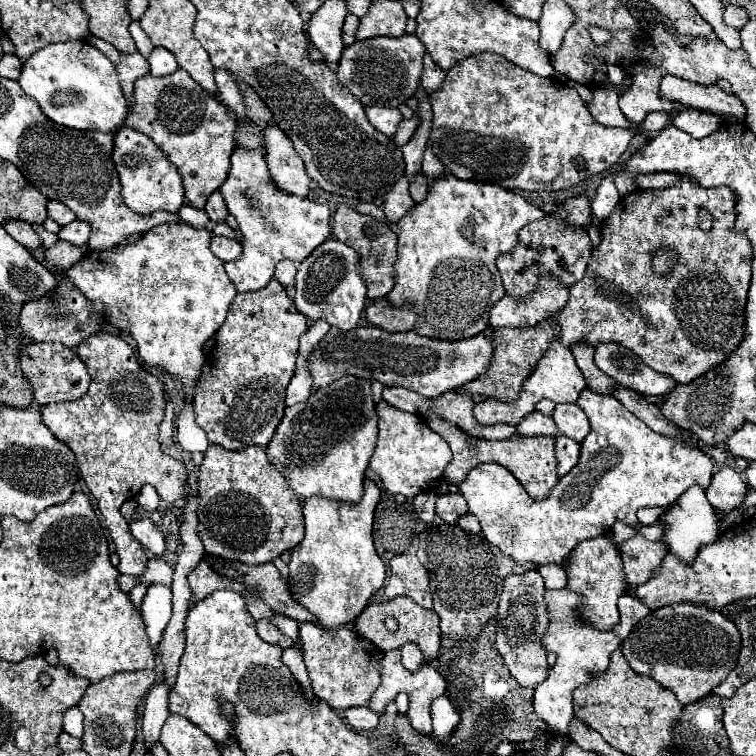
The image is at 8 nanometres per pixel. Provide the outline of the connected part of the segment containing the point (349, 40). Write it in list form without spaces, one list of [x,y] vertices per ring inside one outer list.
[[[348,15],[346,21],[344,21],[344,27],[342,27],[342,37],[344,37],[344,45],[352,45],[356,39],[356,29],[358,29],[358,23],[360,19],[356,15]]]

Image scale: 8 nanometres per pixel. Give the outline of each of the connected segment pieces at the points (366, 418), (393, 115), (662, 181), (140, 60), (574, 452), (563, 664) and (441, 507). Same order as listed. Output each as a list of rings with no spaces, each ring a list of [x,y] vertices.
[[[344,375],[336,379],[332,385],[322,387],[314,391],[306,403],[296,403],[292,407],[286,407],[284,419],[276,429],[274,439],[266,445],[268,459],[272,465],[286,477],[288,485],[294,489],[300,501],[320,495],[336,501],[360,501],[364,489],[364,471],[368,467],[368,461],[374,453],[374,443],[378,437],[378,415],[376,407],[372,401],[372,391],[370,391],[370,381]]]
[[[364,106],[364,110],[370,123],[387,137],[393,137],[398,124],[403,119],[397,108]]]
[[[646,173],[642,177],[636,177],[636,185],[640,189],[662,189],[674,185],[676,181],[678,177],[672,173]]]
[[[94,35],[88,37],[88,43],[92,43],[96,49],[100,49],[106,57],[114,59],[116,67],[118,67],[118,75],[120,75],[120,85],[124,89],[126,101],[128,101],[128,113],[132,111],[132,101],[134,101],[134,81],[140,77],[146,77],[148,71],[148,63],[140,53],[122,53],[118,51],[114,45],[110,45],[104,39],[98,39]]]
[[[556,437],[556,457],[558,457],[558,475],[566,475],[580,457],[580,443],[570,437]]]
[[[568,589],[560,591],[546,591],[546,605],[550,613],[550,629],[544,635],[542,643],[546,651],[554,651],[558,655],[554,667],[548,673],[542,685],[534,689],[532,705],[534,713],[556,733],[556,735],[568,735],[568,725],[574,719],[572,693],[576,685],[590,683],[594,677],[602,675],[608,669],[610,657],[620,645],[621,640],[612,631],[596,631],[590,629],[590,625],[582,625],[578,621],[578,611],[576,605],[582,599],[578,593],[570,593]]]
[[[446,493],[436,499],[436,513],[446,521],[446,523],[456,523],[458,517],[466,513],[466,501],[458,493]]]

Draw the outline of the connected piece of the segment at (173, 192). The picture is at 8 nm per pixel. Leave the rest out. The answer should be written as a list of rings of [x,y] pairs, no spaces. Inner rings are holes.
[[[122,125],[122,129],[116,131],[112,159],[120,175],[124,203],[132,211],[140,215],[150,215],[154,211],[176,213],[184,205],[184,185],[182,185],[182,177],[176,165],[144,133],[136,131],[134,127]]]

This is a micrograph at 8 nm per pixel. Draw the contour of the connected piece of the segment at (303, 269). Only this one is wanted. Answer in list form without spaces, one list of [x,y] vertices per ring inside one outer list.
[[[328,239],[318,245],[312,255],[308,255],[296,273],[296,295],[294,305],[296,309],[306,315],[308,319],[324,319],[326,323],[350,331],[358,325],[362,309],[366,305],[366,285],[356,269],[358,255],[348,245],[338,239]]]

